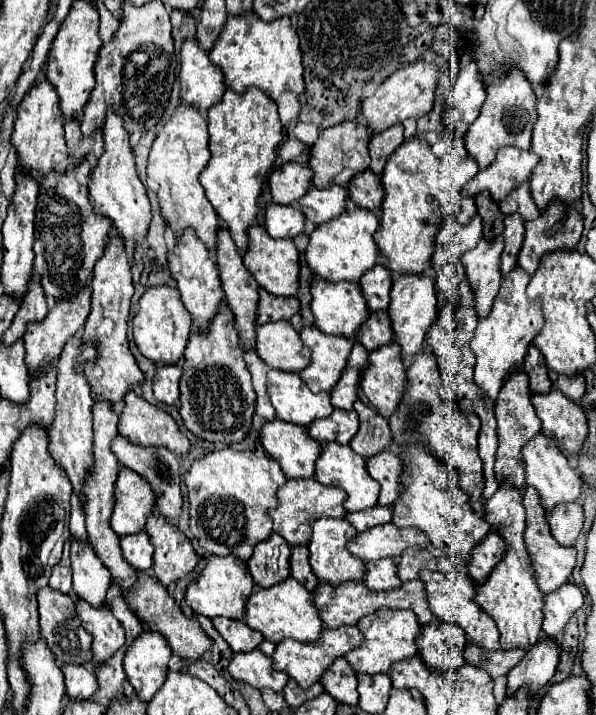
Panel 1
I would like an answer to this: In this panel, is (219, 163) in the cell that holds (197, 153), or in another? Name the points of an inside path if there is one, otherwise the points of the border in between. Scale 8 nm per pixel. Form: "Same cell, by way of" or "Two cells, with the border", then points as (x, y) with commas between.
Two cells, with the border (206, 114), (211, 158), (208, 165), (200, 172), (198, 178), (200, 184), (204, 187), (206, 198), (216, 209), (222, 224)

